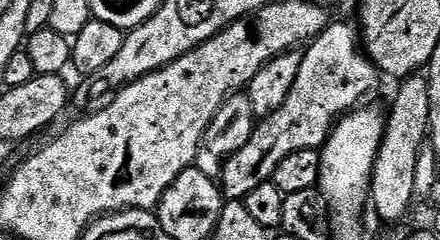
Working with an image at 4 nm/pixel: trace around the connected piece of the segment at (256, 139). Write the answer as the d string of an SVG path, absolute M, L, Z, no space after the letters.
M329 23L307 45L298 78L290 94L286 94L283 106L263 117L255 125L249 141L225 161L222 175L225 197L232 202L243 201L250 190L271 181L282 158L307 148L323 149L338 123L338 117L353 111L367 92L375 90L379 80L382 80L381 73L362 51L357 25Z

